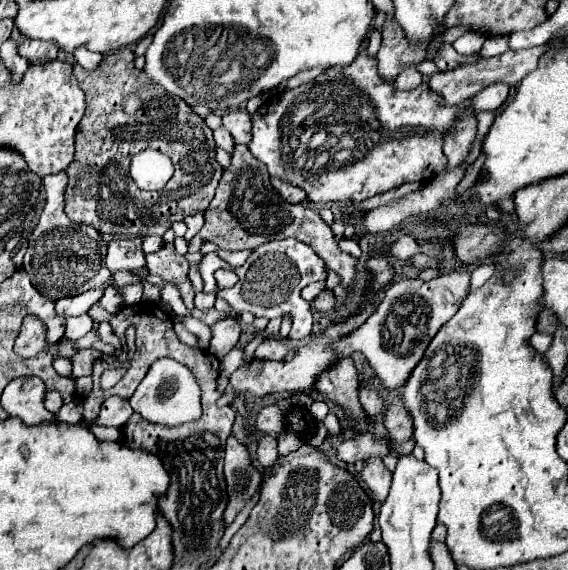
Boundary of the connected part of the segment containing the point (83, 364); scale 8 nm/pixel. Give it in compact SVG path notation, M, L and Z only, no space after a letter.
M78 350L70 362L74 366L74 374L90 374L92 372L92 364L96 358L100 358L102 354L98 350Z

